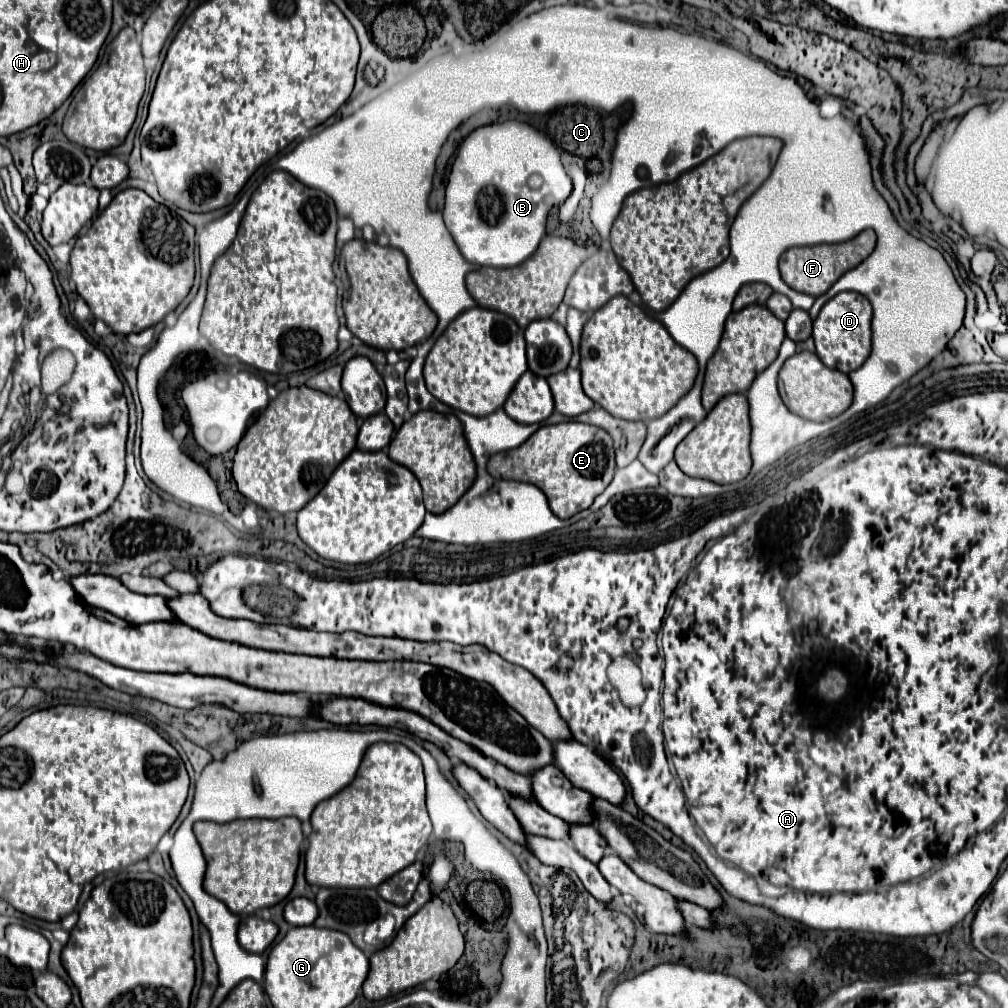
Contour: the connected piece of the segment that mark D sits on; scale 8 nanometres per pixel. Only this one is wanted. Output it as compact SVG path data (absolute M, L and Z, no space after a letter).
M840 292L832 300L824 304L818 318L814 320L814 332L812 338L816 342L816 354L820 360L834 370L840 370L844 374L850 374L852 370L860 368L864 360L870 356L870 332L872 322L872 306L866 296L858 292Z

